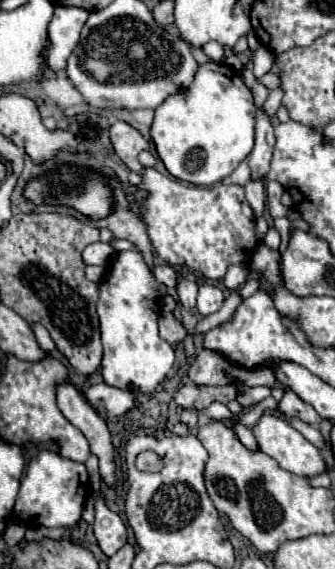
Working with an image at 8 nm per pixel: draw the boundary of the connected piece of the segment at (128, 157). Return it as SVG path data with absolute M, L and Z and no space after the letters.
M116 121L110 127L110 141L114 145L116 155L130 167L130 185L138 187L140 185L140 177L142 177L142 165L138 163L138 153L148 149L148 141L140 135L140 131L136 131L132 125L128 125L126 121Z

